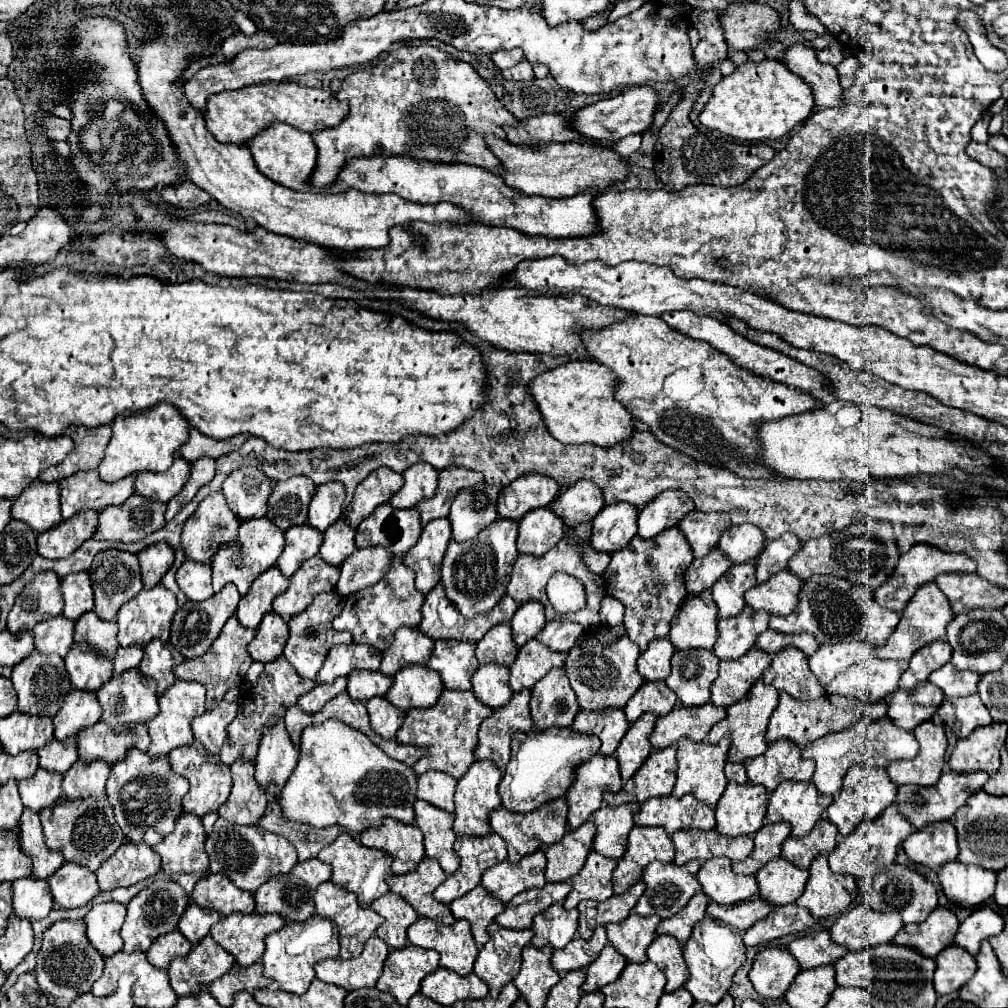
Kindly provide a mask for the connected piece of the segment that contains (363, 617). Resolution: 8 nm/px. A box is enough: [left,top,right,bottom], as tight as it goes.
[334,557,424,651]

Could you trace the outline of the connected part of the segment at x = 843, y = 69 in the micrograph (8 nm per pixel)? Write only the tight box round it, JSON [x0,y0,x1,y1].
[836,57,860,77]

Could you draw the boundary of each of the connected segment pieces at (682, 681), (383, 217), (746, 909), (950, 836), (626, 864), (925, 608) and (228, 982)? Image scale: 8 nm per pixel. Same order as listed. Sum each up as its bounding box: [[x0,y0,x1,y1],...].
[[666,649,718,707],[138,9,470,253],[706,897,772,931],[904,821,958,871],[614,827,674,895],[874,583,954,661],[210,963,272,1007]]

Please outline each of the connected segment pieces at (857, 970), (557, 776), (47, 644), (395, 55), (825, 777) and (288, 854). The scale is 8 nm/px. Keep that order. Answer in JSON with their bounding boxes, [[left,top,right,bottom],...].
[[834,953,872,987],[498,727,600,813],[32,615,74,657],[308,45,518,189],[802,717,918,795],[206,817,298,893]]

